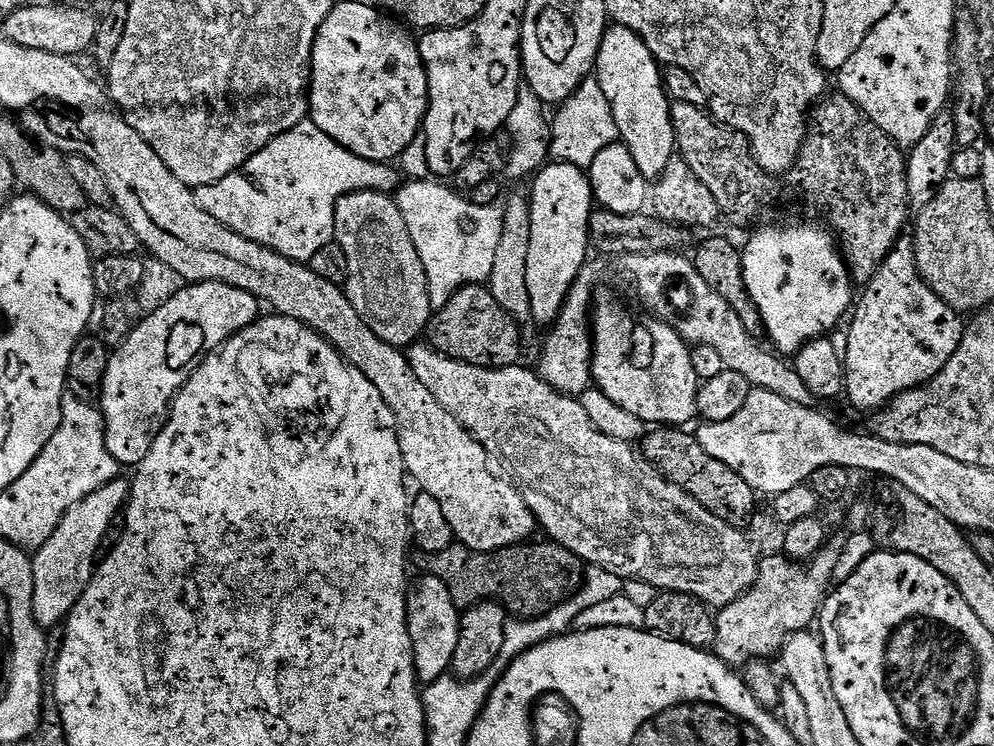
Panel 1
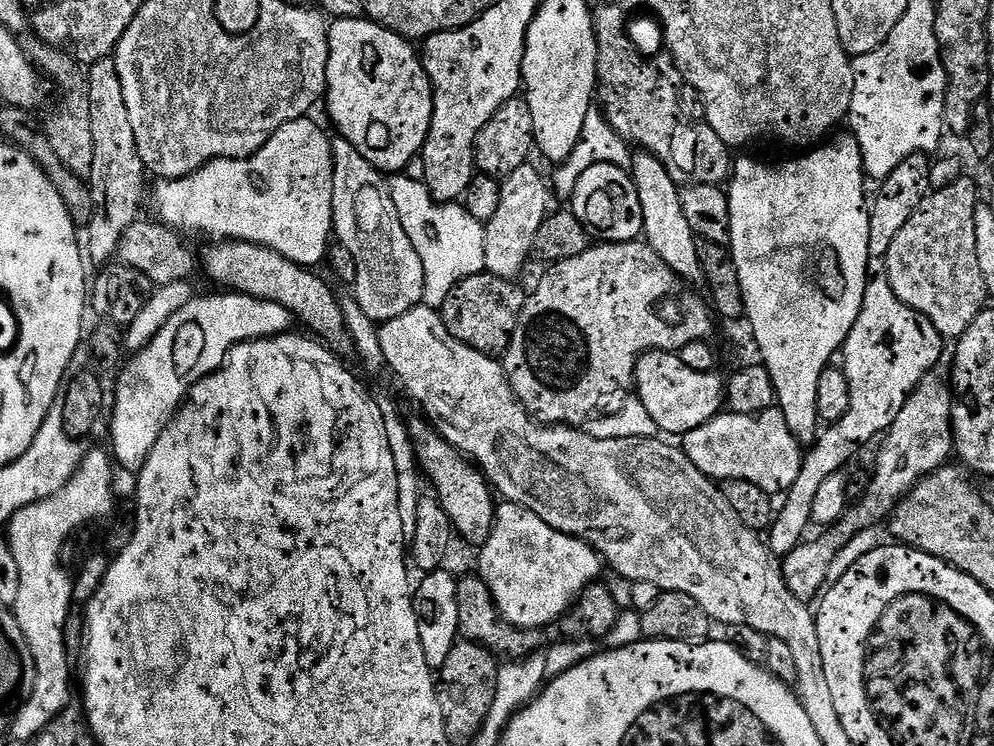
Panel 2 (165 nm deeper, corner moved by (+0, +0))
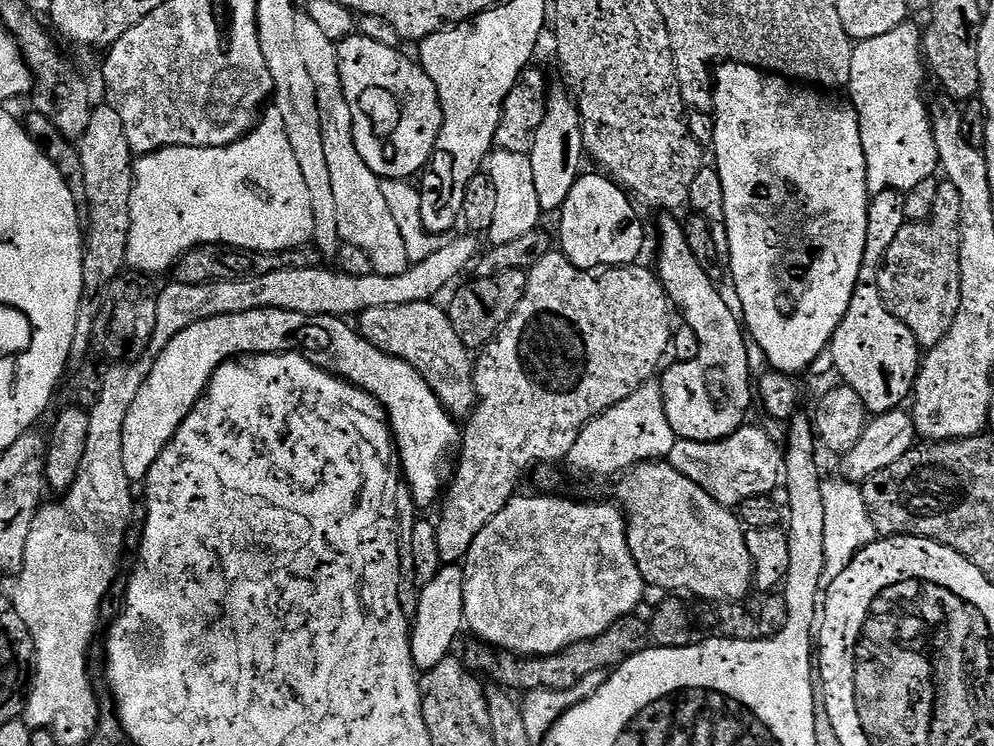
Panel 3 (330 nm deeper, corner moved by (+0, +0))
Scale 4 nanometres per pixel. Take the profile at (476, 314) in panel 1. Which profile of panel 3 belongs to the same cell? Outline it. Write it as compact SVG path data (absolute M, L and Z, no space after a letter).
M518 269L506 270L492 278L472 278L465 288L456 292L456 297L446 304L446 311L450 322L454 326L454 334L462 338L462 342L469 350L483 349L495 336L500 335L500 327L508 321L510 314L522 302L522 294L526 290L528 281L527 271Z

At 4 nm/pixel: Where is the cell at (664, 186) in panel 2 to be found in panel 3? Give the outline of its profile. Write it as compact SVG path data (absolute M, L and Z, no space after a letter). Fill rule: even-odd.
M672 214L661 216L664 217L660 220L660 232L658 231L656 273L663 282L668 301L677 312L679 319L690 326L700 340L700 353L698 358L673 363L673 368L665 367L663 369L663 372L665 371L664 380L659 381L660 393L664 396L666 418L676 437L694 442L714 442L745 427L747 420L744 419L748 416L748 407L754 404L754 376L746 358L746 329L741 317L737 313L736 316L732 313L732 308L728 305L727 300L723 298L720 291L716 290L718 288L717 281L711 280L706 274L706 270L702 270L698 258L694 258L681 221L679 219L676 221L672 217L675 215ZM704 292L706 295L712 296L708 308L704 308Z

